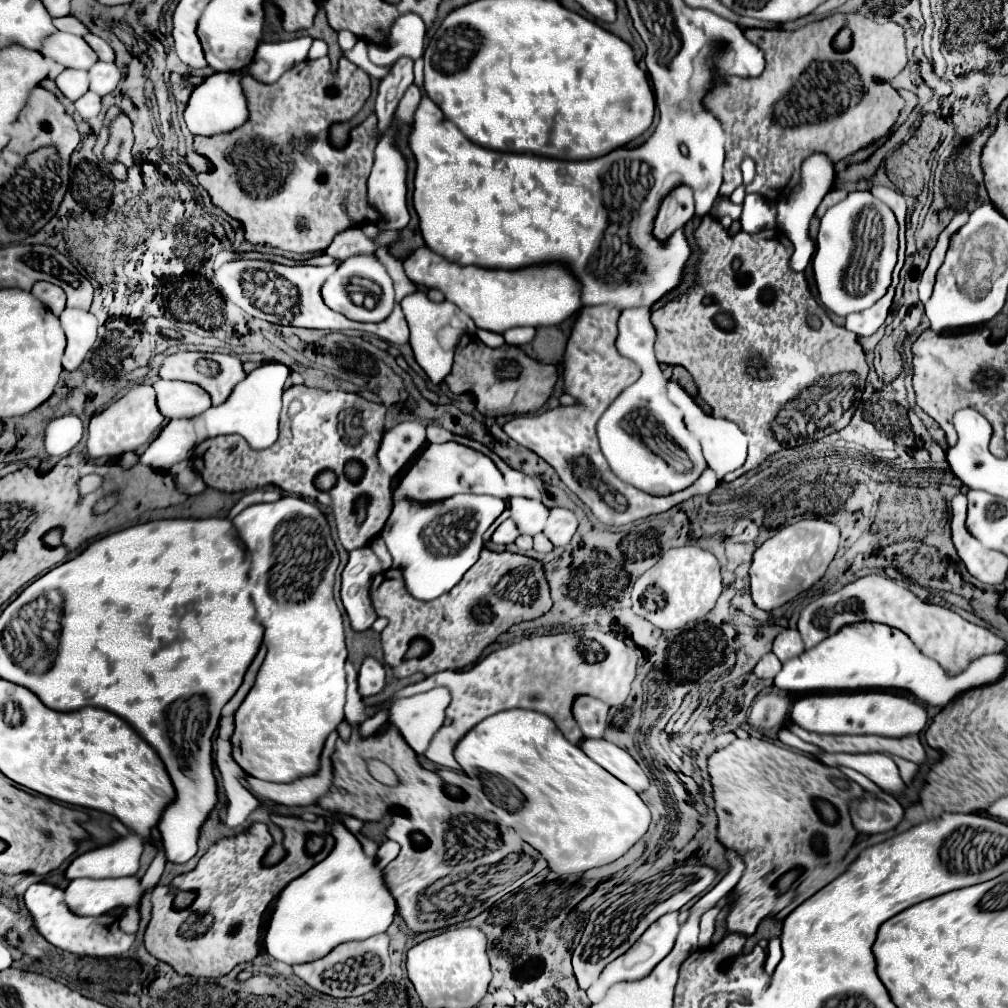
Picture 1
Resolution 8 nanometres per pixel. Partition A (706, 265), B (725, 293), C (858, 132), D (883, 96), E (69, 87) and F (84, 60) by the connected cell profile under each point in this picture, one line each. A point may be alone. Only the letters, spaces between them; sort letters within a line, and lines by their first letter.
A B
C D
E
F

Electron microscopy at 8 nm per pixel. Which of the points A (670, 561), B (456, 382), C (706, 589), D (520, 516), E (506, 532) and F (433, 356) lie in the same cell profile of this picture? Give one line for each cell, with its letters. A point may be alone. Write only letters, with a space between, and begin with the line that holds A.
A C
B
D
E
F

